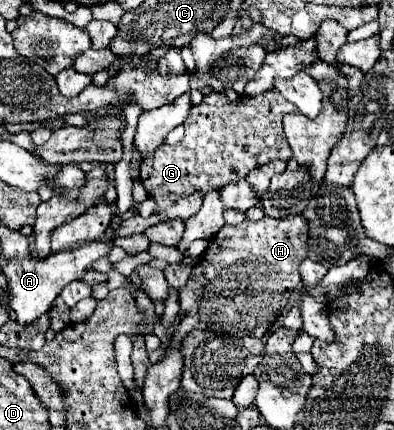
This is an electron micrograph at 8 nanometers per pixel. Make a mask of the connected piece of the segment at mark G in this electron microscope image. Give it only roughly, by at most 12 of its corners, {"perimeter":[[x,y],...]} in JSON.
{"perimeter":[[274,88],[204,96],[184,140],[140,168],[164,220],[188,220],[210,188],[290,158]]}

